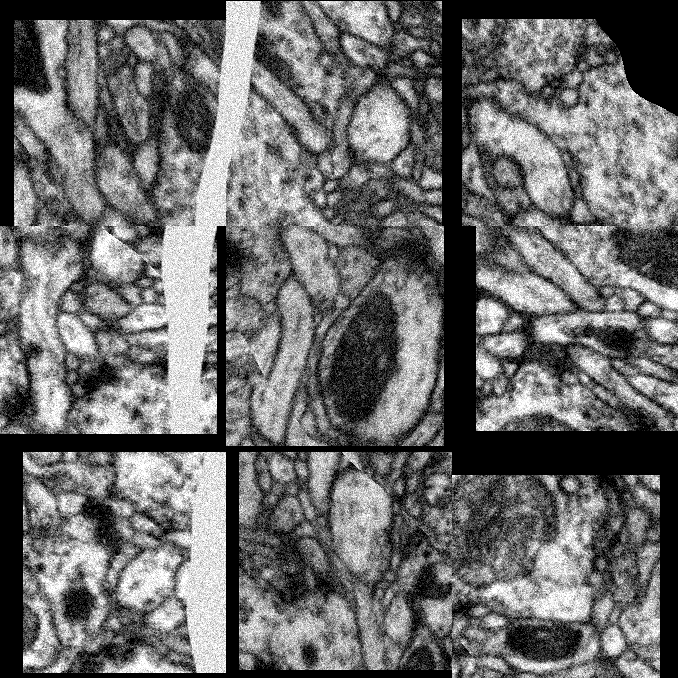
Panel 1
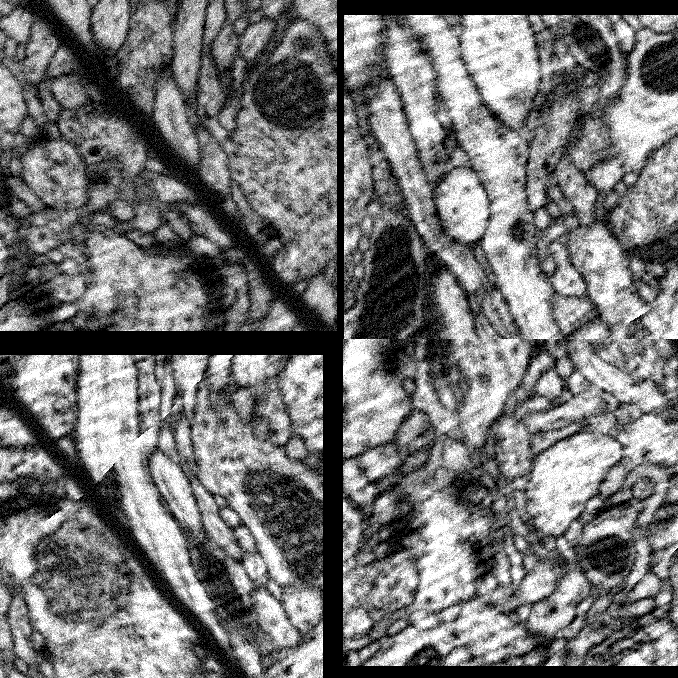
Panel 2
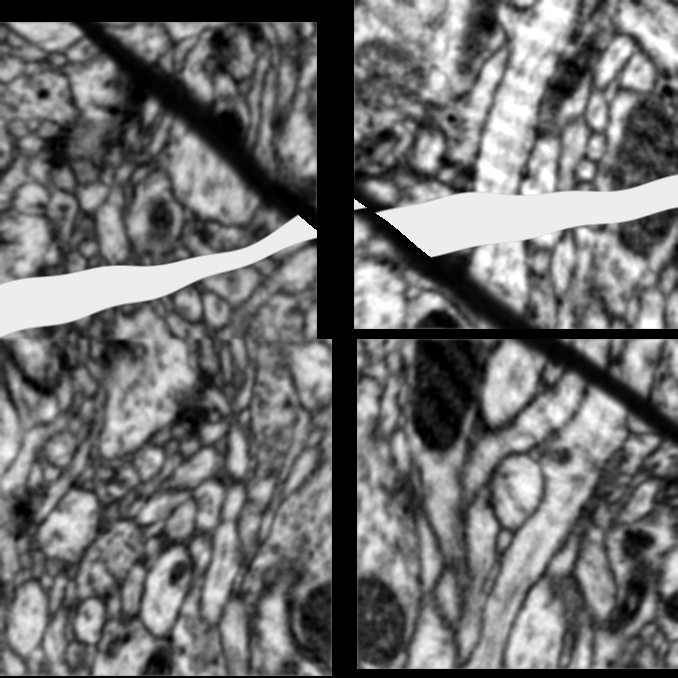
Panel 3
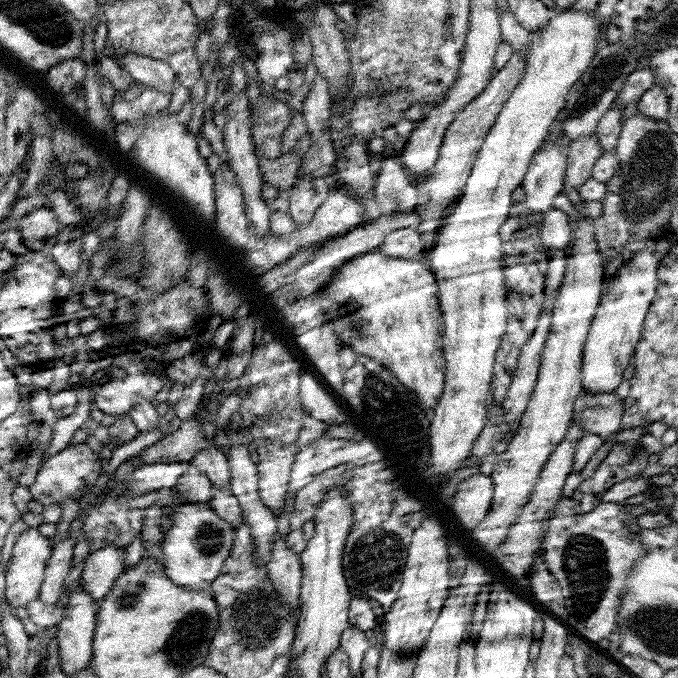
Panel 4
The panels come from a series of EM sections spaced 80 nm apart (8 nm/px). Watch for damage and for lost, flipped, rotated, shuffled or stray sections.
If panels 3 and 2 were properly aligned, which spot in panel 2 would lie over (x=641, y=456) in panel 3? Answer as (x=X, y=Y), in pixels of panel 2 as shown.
(x=571, y=268)

